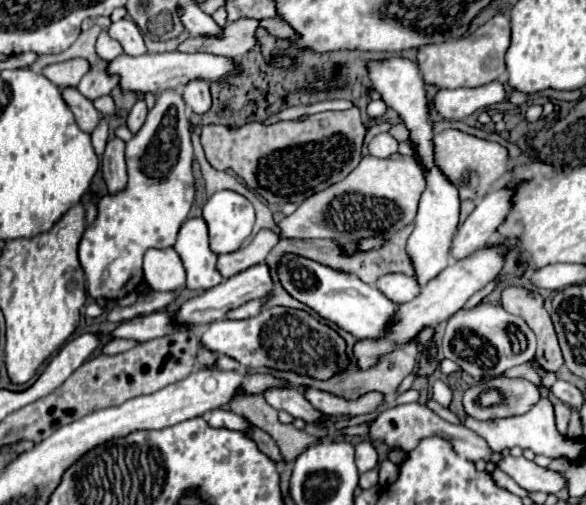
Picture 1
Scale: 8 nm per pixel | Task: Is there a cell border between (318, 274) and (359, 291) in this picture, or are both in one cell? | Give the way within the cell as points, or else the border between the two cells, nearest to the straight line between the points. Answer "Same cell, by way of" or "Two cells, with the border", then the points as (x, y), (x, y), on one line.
Same cell, by way of (340, 283)

